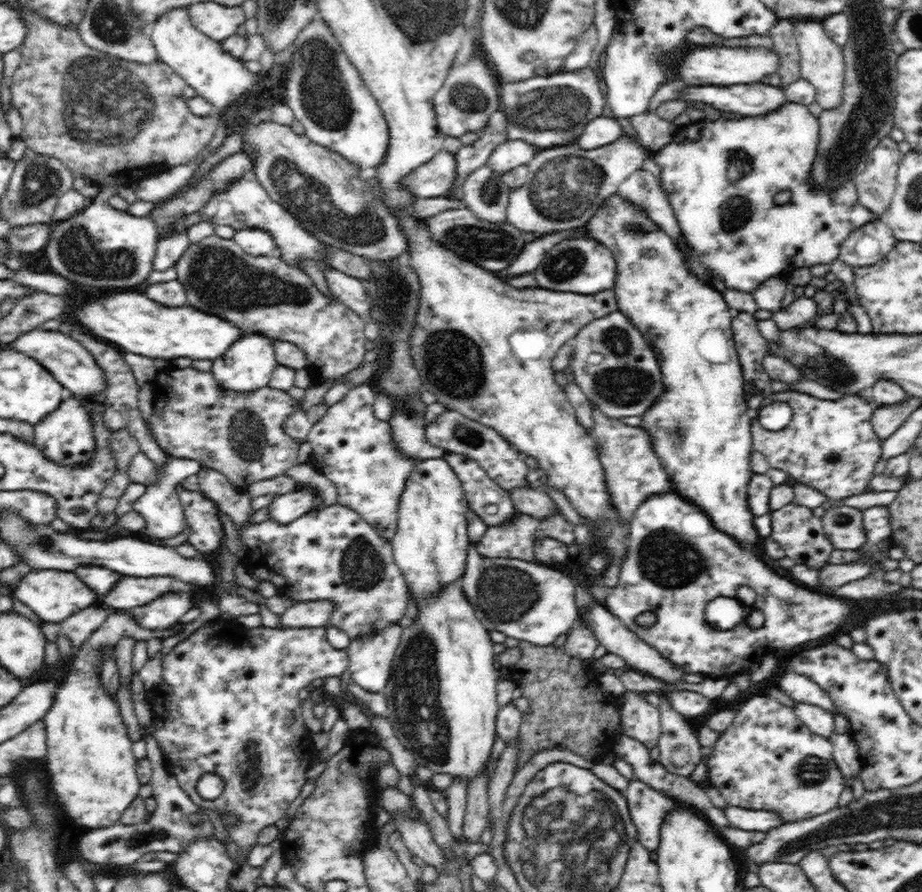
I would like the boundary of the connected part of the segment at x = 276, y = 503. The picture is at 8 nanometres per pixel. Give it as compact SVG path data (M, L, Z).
M304 485L292 493L274 497L269 505L270 519L280 525L291 524L313 510L316 497L316 492Z

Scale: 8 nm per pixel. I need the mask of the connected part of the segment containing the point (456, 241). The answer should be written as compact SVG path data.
M466 206L444 210L436 216L425 218L425 225L432 240L445 246L454 254L492 272L504 270L509 266L526 244L522 239L524 232L512 226L509 221L504 222L502 226L498 226L493 222L480 220Z

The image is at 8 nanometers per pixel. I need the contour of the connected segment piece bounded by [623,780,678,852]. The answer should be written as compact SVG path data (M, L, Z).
M640 780L630 781L623 795L637 828L639 842L649 852L656 851L660 844L660 826L664 824L666 814L678 808L678 802Z

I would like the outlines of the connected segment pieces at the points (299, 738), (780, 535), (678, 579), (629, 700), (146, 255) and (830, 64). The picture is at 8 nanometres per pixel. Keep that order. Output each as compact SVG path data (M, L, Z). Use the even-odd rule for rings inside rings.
M212 620L193 632L187 639L173 646L170 652L163 655L163 676L158 687L153 690L154 698L152 700L151 714L153 715L152 723L154 728L152 735L157 740L159 749L162 751L164 759L166 759L169 772L176 777L180 788L188 794L197 810L205 811L220 820L222 812L233 812L237 816L236 822L227 828L228 838L225 842L227 853L234 863L240 856L248 856L252 846L256 844L258 834L266 826L276 824L280 818L285 816L286 810L298 798L298 794L300 794L302 786L304 786L306 772L309 770L313 756L318 754L316 746L312 743L312 732L304 724L304 718L301 716L301 700L298 694L300 694L302 688L306 688L316 678L338 677L349 668L348 651L332 647L328 643L328 639L326 639L326 629L326 627L281 629L278 626L262 626L248 629L237 621ZM208 773L216 774L224 779L224 792L216 800L204 800L196 790L200 776Z
M791 502L770 514L772 524L770 537L780 544L786 557L792 559L796 565L806 565L818 571L830 565L829 561L835 549L824 534L821 518L816 518L812 509Z
M654 493L646 498L634 512L628 524L627 556L622 560L618 586L612 588L612 594L606 598L604 606L616 616L633 634L662 653L662 656L688 674L714 674L714 676L736 676L742 674L738 668L750 668L758 662L768 650L790 650L806 644L810 640L818 640L830 632L834 632L840 624L844 624L859 609L858 600L824 594L816 588L807 588L795 583L791 577L784 577L768 566L764 557L758 558L753 550L746 550L734 538L715 530L708 515L675 493ZM740 586L750 586L757 594L756 602L749 610L762 610L766 622L760 628L749 628L745 624L733 630L712 630L704 620L704 606L718 597L737 598L736 591ZM651 612L658 618L650 628L642 628L636 618L642 613Z
M626 691L619 715L623 734L652 749L657 746L662 732L661 716L656 707L642 698L643 695L644 692Z
M100 187L90 204L68 220L52 224L50 240L44 247L53 272L63 276L76 288L94 290L129 290L140 287L152 272L159 234L150 216L136 217L114 209L107 200L115 188Z
M796 19L792 24L798 42L802 79L808 80L816 89L816 102L823 110L836 108L843 97L845 61L843 48L836 45L824 31L822 24L814 20Z

